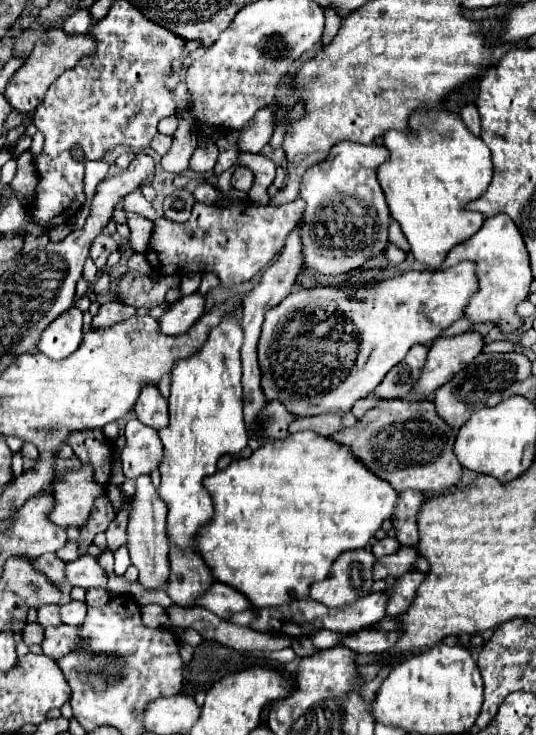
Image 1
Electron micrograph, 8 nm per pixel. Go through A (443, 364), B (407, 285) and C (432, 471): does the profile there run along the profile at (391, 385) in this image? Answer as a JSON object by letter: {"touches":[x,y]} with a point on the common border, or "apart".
{"A":{"touches":[420,372]},"B":{"touches":[399,363]},"C":{"touches":[395,398]}}

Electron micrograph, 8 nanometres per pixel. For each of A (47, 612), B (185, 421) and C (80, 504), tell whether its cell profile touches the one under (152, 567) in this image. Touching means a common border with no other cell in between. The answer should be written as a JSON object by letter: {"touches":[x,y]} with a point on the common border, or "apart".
{"A":"apart","B":{"touches":[166,514]},"C":"apart"}

